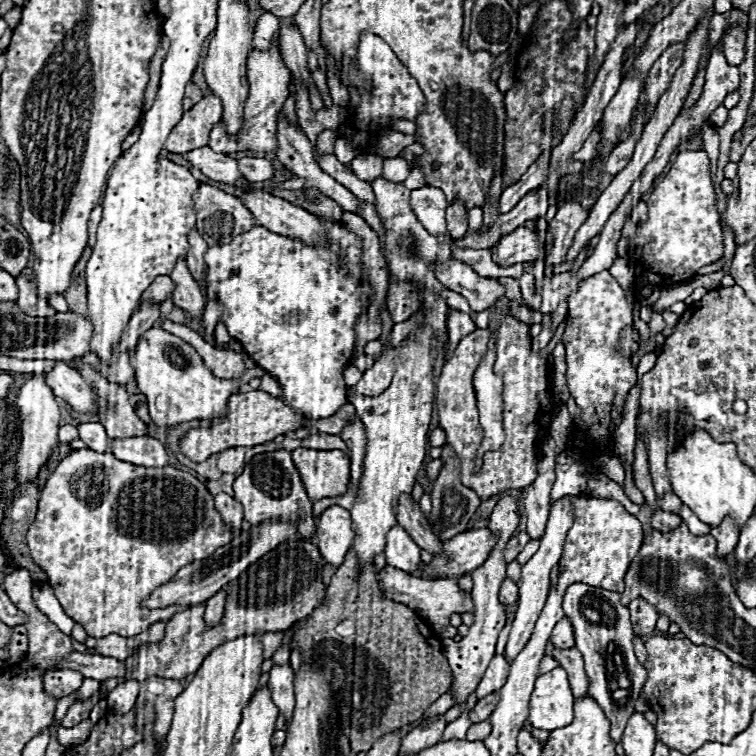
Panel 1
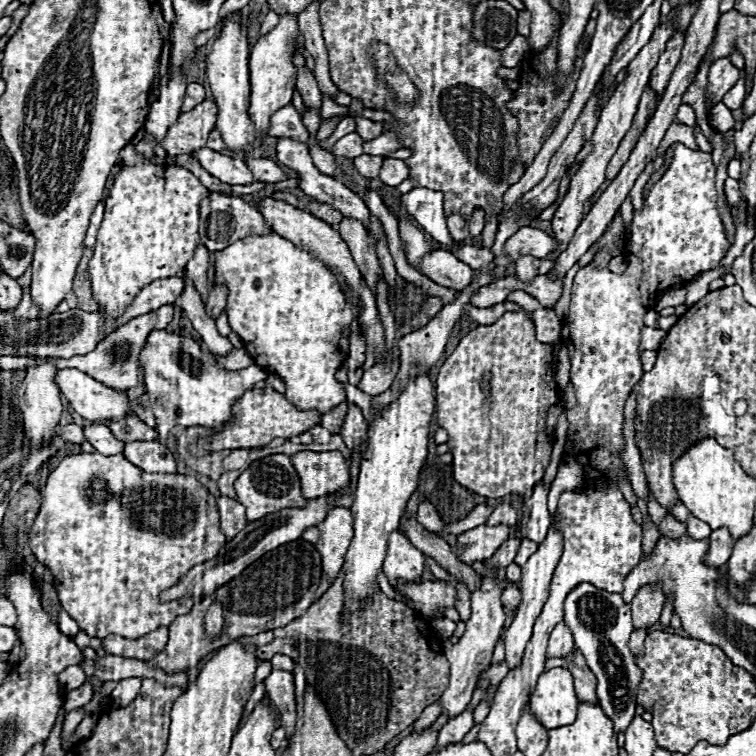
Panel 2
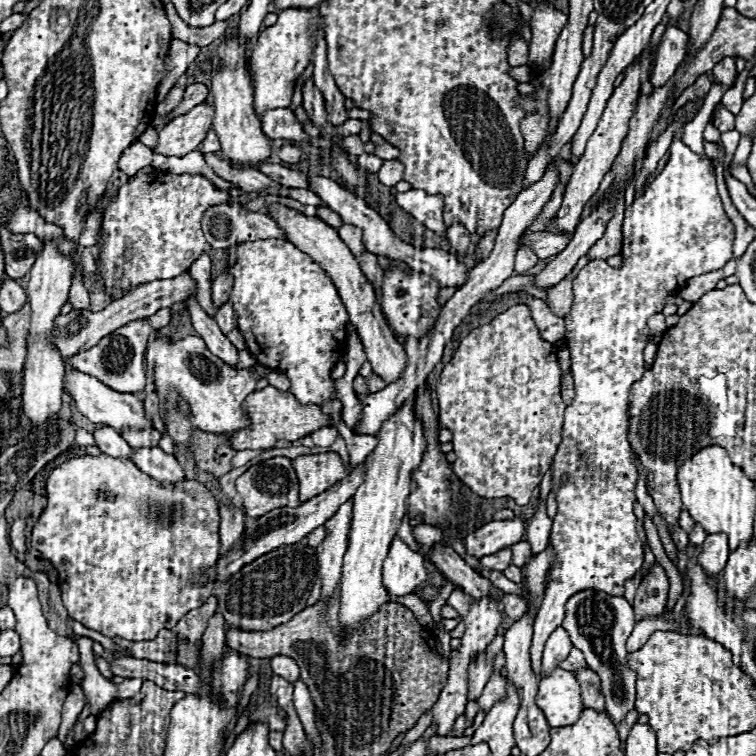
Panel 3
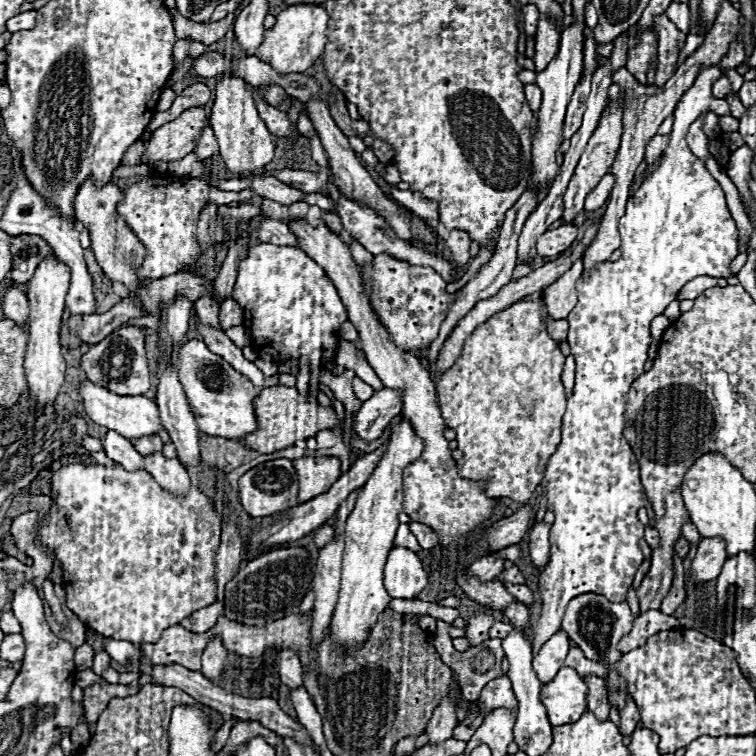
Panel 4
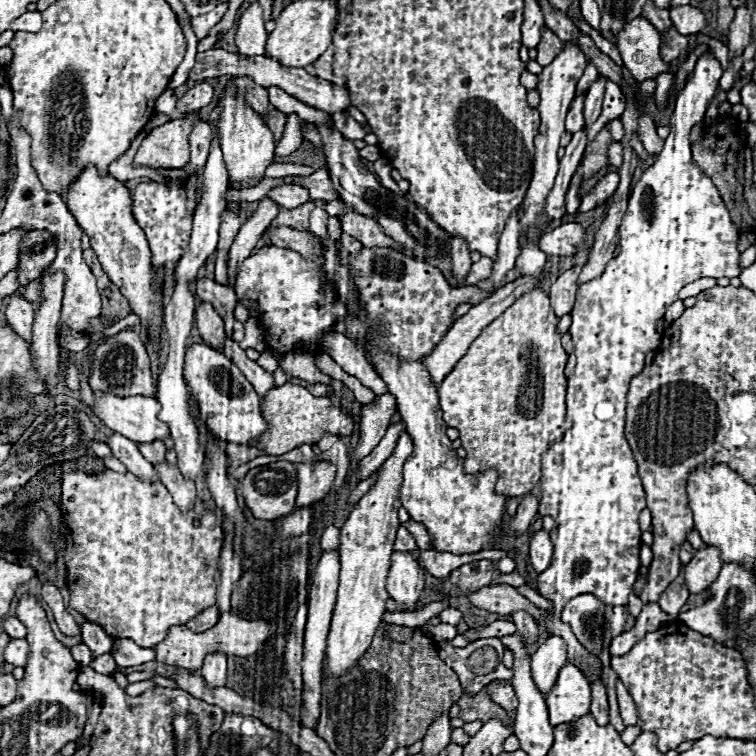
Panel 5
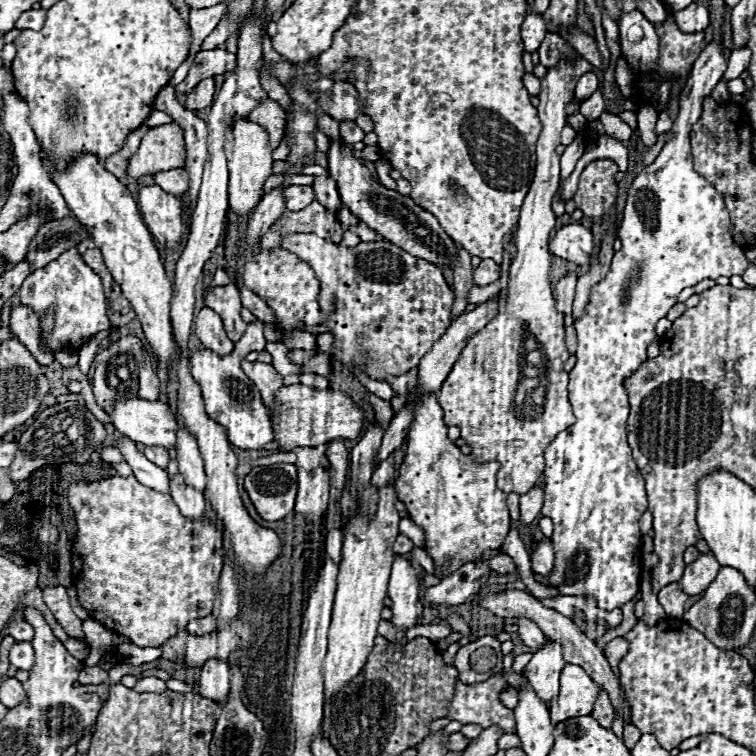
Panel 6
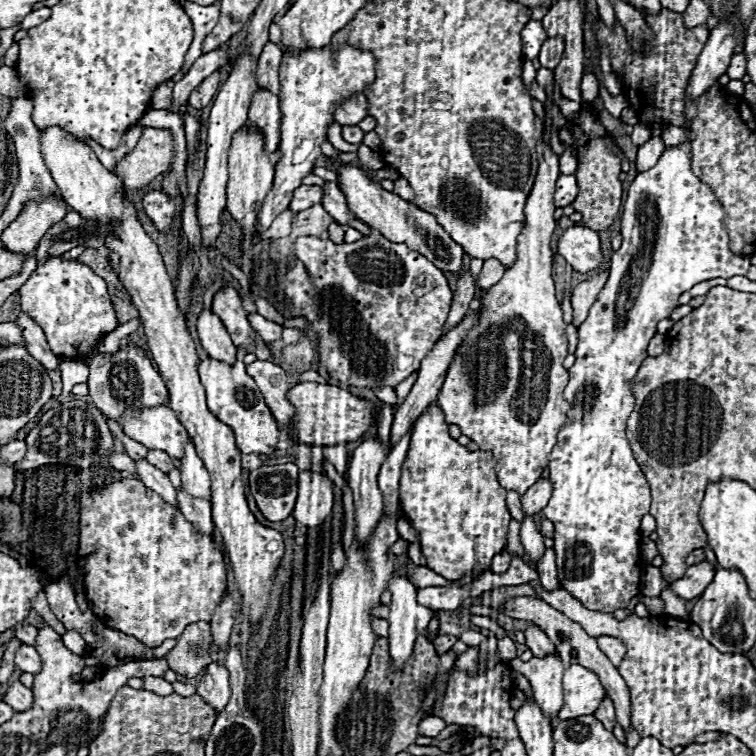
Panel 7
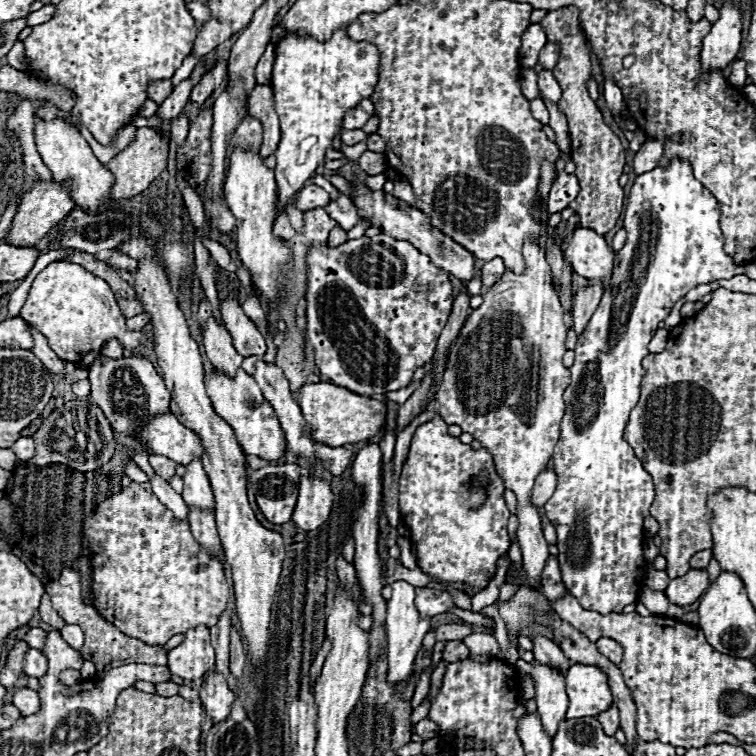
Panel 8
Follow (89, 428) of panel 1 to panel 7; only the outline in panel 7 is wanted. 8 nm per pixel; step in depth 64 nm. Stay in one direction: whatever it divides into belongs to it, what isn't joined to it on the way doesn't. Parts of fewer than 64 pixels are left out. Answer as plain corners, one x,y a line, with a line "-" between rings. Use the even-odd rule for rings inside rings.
136,460
134,464
136,464
136,474
144,482
144,486
158,492
160,496
164,496
164,500
168,504
176,506
176,488
170,484
168,476
164,472
160,472
156,466
148,464
146,460

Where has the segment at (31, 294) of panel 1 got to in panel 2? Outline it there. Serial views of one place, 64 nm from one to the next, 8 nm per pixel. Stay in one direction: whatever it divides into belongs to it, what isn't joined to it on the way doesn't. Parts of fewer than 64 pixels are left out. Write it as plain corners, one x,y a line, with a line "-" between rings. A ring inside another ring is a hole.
24,288
24,290
22,290
22,300
20,300
20,304
16,306
14,312
16,312
16,320
20,320
20,318
26,318
26,320
34,320
34,318
38,318
40,308
32,302
30,288

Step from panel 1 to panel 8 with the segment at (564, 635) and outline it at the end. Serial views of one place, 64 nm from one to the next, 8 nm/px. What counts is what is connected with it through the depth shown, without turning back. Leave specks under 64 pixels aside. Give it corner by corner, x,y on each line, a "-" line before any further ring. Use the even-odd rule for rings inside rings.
518,660
514,664
518,674
526,674
534,680
538,712
544,724
544,730
554,736
558,724
564,720
564,712
568,710
568,696
564,692
564,674
558,668
540,664
540,662
524,662

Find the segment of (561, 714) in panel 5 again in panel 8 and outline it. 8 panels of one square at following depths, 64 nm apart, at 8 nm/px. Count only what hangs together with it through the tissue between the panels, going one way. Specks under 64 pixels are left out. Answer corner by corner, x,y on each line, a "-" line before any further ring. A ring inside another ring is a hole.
574,664
566,672
566,694
570,706
566,718
584,718
604,712
612,704
612,694
606,684
606,676
596,666

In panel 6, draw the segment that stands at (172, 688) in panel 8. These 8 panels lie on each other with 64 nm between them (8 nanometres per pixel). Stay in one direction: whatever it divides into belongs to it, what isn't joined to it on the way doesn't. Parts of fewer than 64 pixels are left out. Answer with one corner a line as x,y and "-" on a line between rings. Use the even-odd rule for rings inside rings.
150,676
150,678
138,680
132,690
134,692
166,692
166,684
164,684
164,680

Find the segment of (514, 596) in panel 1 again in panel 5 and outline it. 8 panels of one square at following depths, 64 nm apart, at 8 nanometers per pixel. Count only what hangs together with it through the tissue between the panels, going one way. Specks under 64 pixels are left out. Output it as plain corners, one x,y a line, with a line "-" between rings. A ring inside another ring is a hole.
524,610
514,612
514,614
512,614
512,622
516,624
518,634
520,634
520,636
524,636
526,644
532,644
532,642
536,642
536,640
538,640
538,636
540,636
538,624
534,622
534,618
532,618
528,612
524,612

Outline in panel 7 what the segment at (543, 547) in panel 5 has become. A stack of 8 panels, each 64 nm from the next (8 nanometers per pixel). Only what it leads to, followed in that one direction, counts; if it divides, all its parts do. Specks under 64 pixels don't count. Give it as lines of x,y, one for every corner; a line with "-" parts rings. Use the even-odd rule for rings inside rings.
546,548
542,558
536,562
536,572
540,576
540,584
546,588
546,590
554,590
554,588
560,588
558,584
558,578
556,578
556,562
554,562
554,550
552,548

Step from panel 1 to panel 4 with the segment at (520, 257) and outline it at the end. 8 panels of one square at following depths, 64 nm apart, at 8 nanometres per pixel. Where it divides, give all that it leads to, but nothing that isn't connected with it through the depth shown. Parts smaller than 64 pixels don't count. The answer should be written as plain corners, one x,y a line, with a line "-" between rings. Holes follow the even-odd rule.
572,224
544,232
544,234
538,238
538,242
536,242
538,256
542,256
542,258
558,256
558,254
564,252
566,248
570,248
572,240
576,240
576,234
578,234
578,228
572,226

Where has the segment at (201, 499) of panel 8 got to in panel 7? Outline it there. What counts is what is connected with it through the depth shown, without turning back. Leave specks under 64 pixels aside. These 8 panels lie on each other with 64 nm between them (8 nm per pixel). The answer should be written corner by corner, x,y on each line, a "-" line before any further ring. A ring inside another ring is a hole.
192,442
184,444
184,456
180,458
180,474
182,474
182,488
188,494
208,500
210,476
204,470
204,464
196,454
196,448

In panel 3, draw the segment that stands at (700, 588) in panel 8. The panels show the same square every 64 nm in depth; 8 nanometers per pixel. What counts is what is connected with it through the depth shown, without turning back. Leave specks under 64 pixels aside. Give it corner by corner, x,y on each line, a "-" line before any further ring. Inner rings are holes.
716,532
716,534
710,534
704,544
702,544
702,552
698,556
698,564
710,574
718,574
724,564
728,562
728,554
730,554
730,548
728,548
728,536
724,532

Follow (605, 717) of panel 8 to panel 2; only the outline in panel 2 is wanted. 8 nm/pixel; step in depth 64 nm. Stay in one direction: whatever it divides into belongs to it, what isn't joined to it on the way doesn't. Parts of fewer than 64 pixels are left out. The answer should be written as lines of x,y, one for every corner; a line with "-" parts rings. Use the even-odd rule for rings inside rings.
572,650
570,654
564,656
564,660
568,662
568,670
572,672
574,690
576,690
578,700
596,704
596,692
592,692
592,688
596,688
596,678
592,676
592,672
588,672
584,656
578,650

